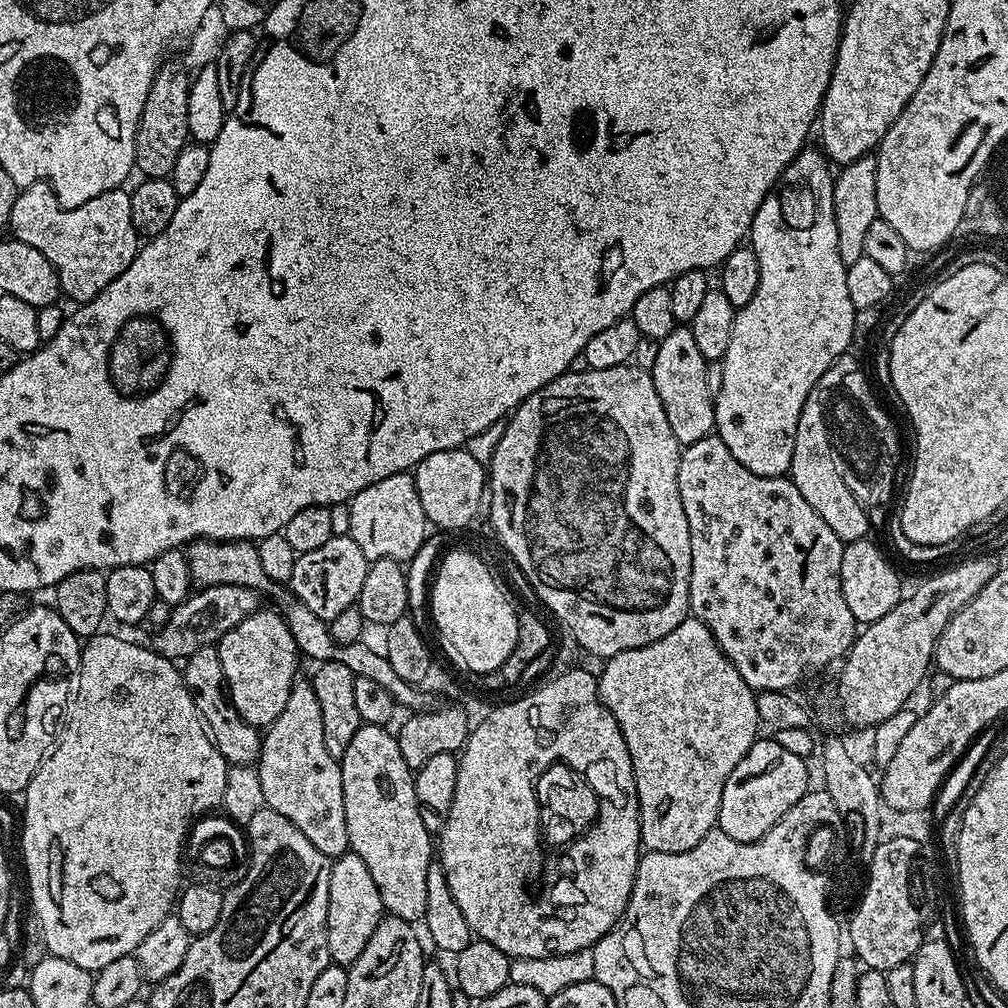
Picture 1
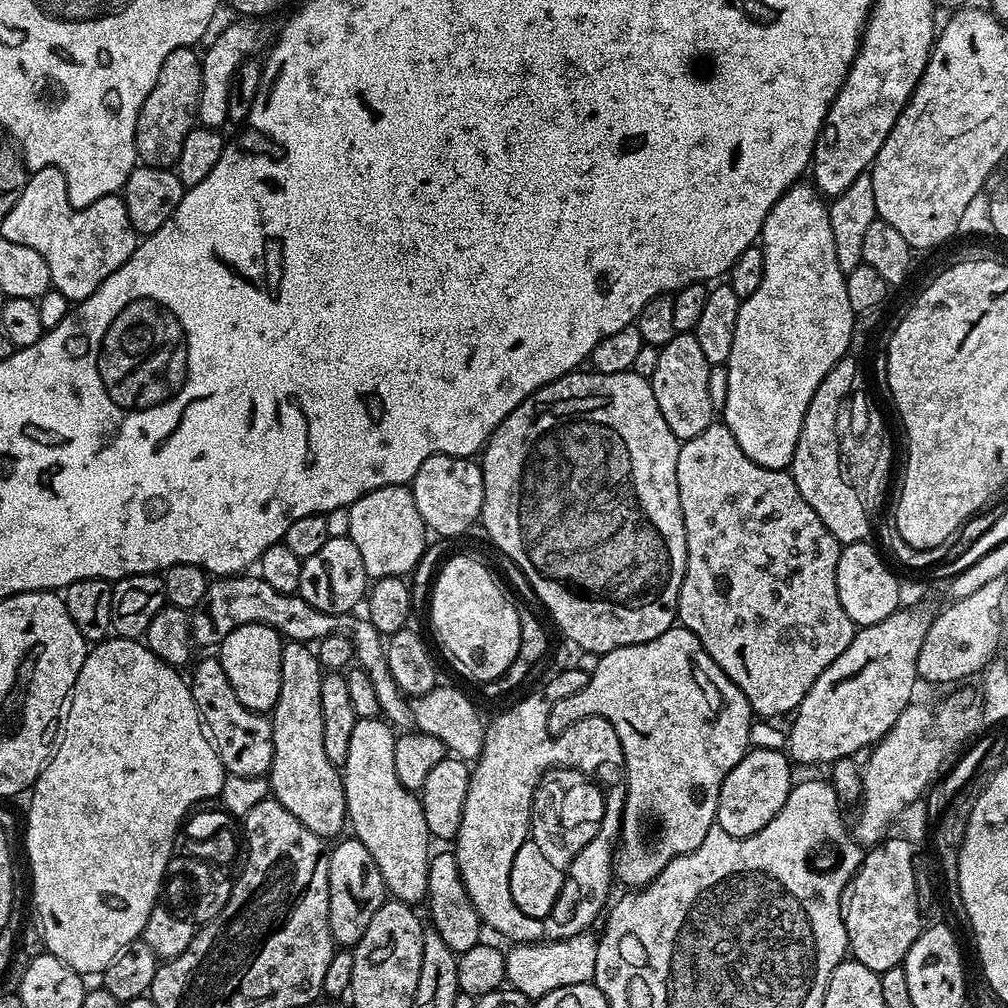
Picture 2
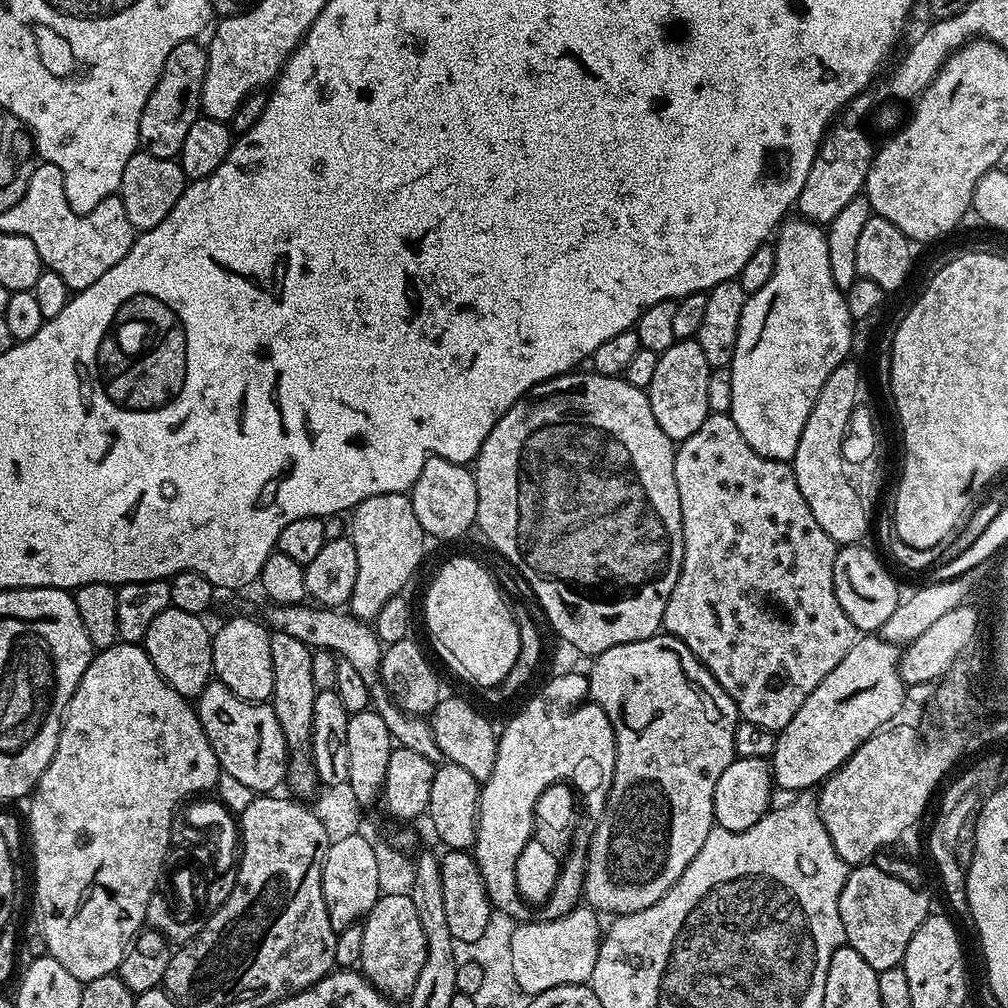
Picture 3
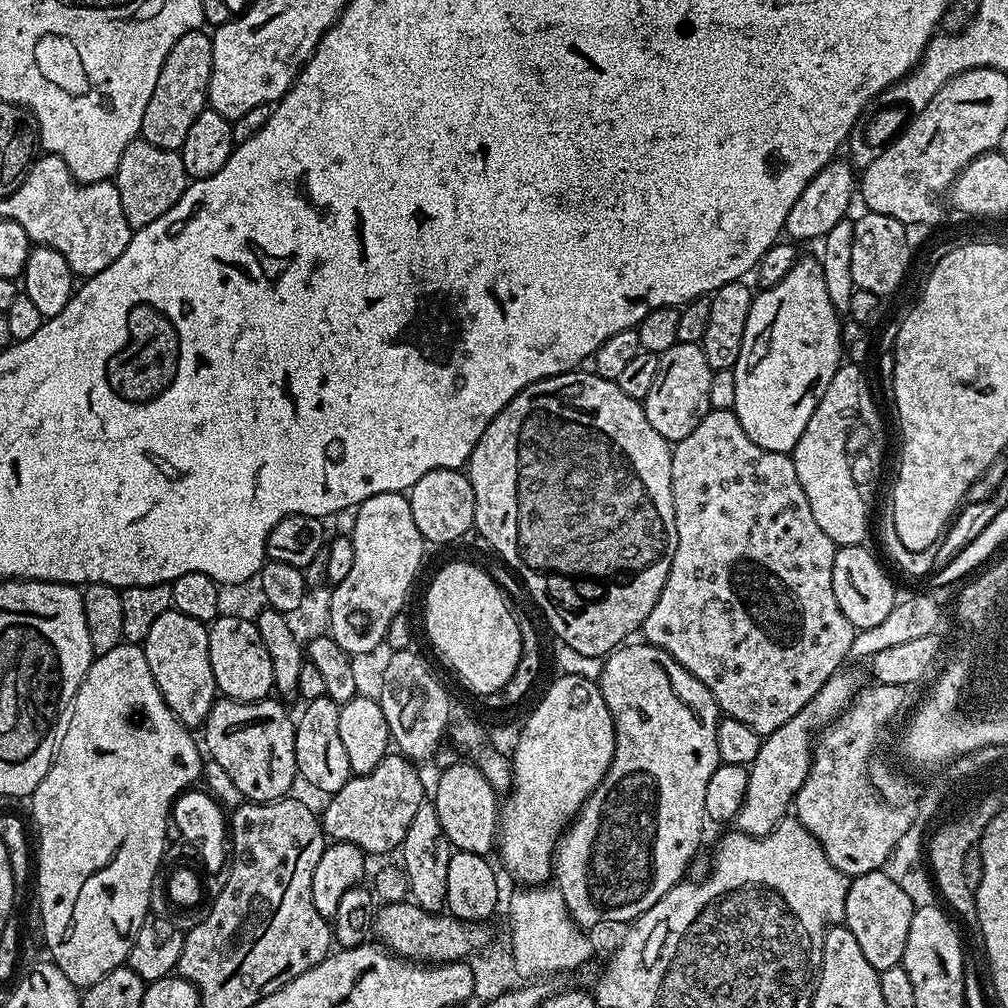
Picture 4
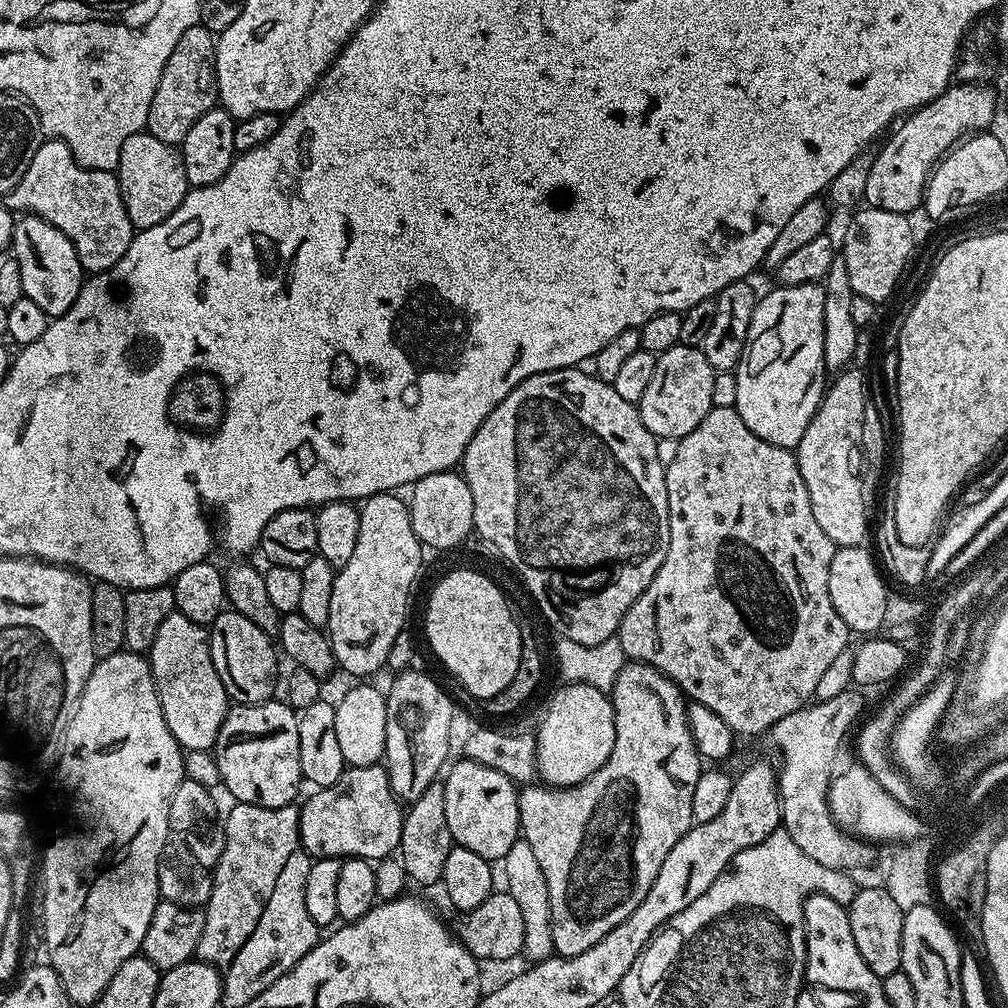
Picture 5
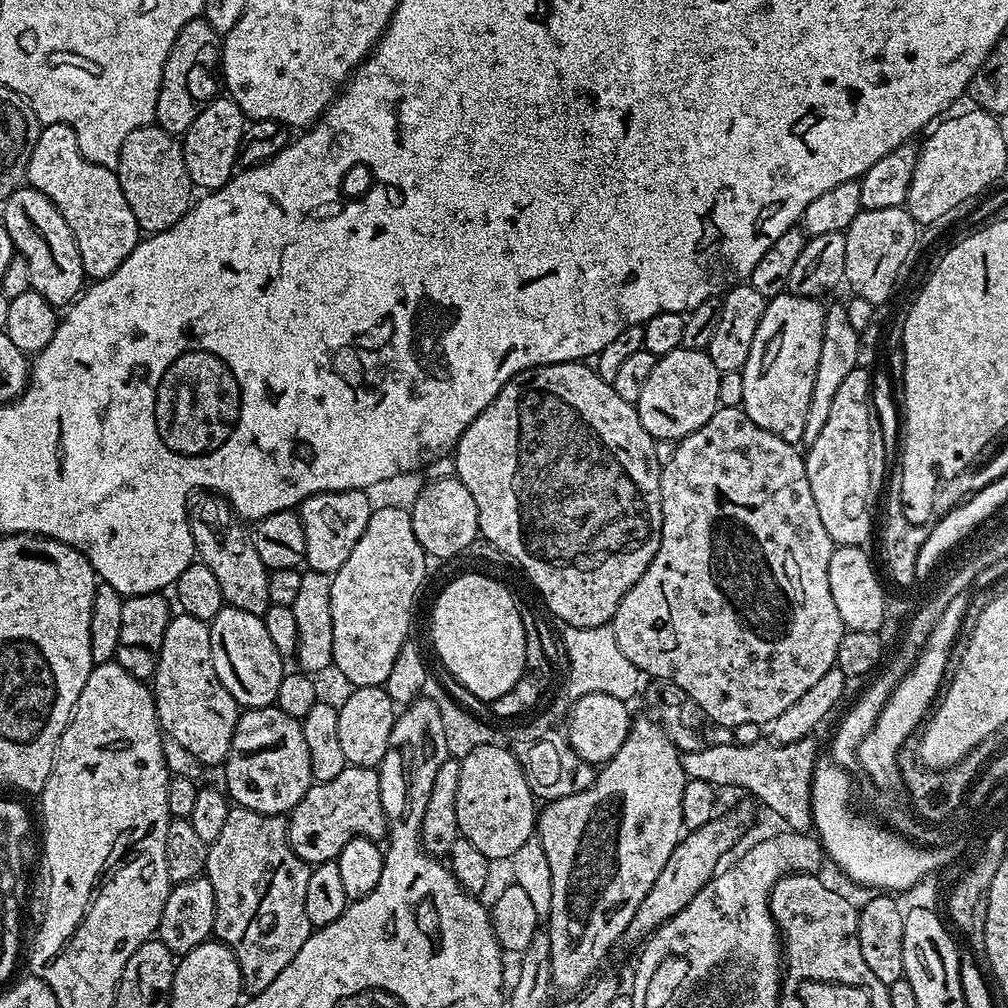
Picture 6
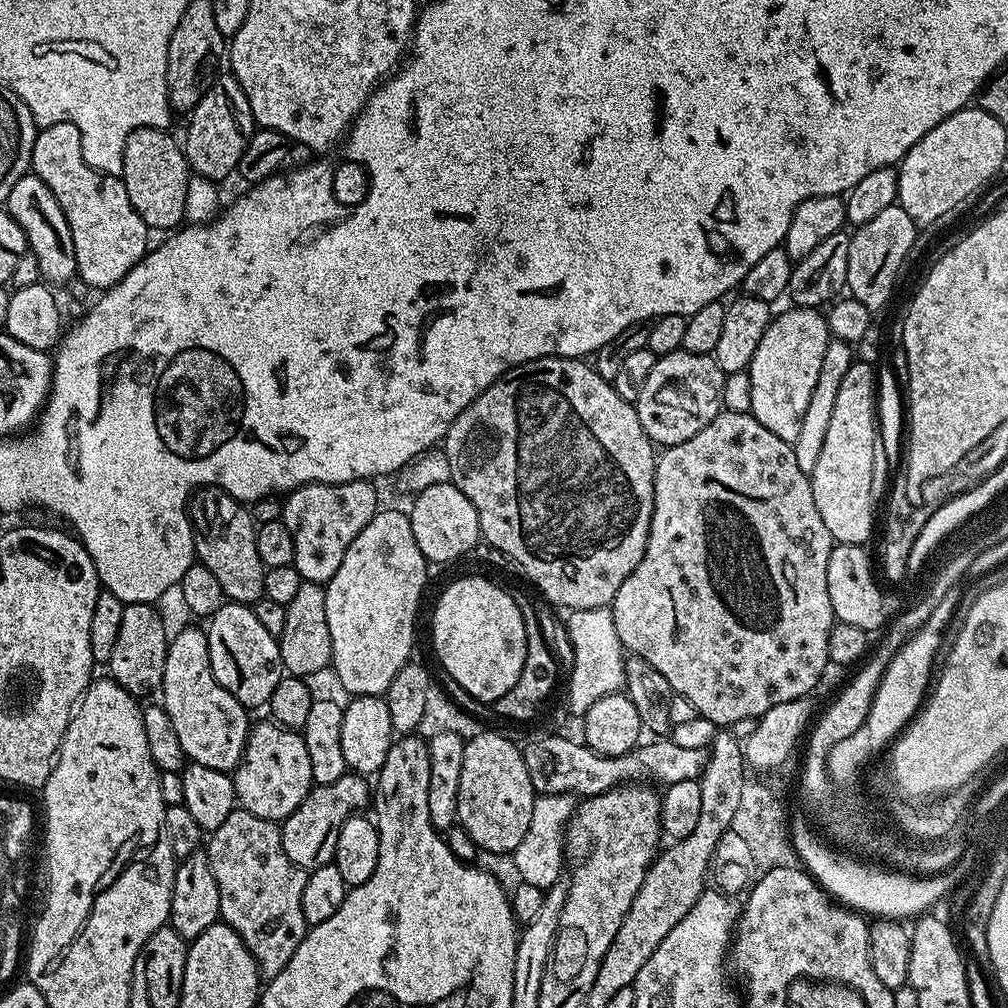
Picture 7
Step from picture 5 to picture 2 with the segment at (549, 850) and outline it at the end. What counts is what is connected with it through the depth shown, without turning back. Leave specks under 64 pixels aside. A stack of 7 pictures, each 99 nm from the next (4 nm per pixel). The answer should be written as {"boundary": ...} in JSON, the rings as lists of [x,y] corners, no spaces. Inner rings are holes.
{"boundary":[[[682,626],[670,627],[650,642],[622,646],[603,653],[594,672],[588,674],[588,681],[586,686],[582,686],[582,690],[570,694],[569,697],[558,698],[554,716],[555,727],[560,730],[567,729],[577,720],[585,720],[591,716],[604,716],[614,726],[614,734],[622,746],[624,755],[624,809],[620,812],[620,839],[614,853],[614,876],[619,883],[621,880],[622,883],[628,884],[624,886],[632,890],[639,890],[649,884],[674,858],[685,856],[686,853],[702,846],[702,838],[706,838],[706,834],[716,824],[722,782],[726,774],[730,774],[730,770],[734,770],[734,766],[738,766],[740,759],[750,750],[748,739],[750,726],[754,722],[754,713],[746,694],[742,694],[742,690],[738,690],[738,686],[734,686],[734,682],[730,682],[728,675],[720,669],[718,662],[714,662],[714,658],[706,654],[696,635]]]}

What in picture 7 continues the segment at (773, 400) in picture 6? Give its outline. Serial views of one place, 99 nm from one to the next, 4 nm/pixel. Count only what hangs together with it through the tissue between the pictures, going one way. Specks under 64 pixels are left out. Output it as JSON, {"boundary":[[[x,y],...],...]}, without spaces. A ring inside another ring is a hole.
{"boundary":[[[799,306],[789,309],[781,316],[779,313],[769,324],[766,334],[762,334],[762,342],[758,342],[758,350],[754,350],[754,358],[746,371],[750,378],[752,416],[762,422],[770,434],[778,434],[778,438],[792,444],[798,438],[814,382],[818,382],[818,370],[830,333],[827,319],[817,309]]]}

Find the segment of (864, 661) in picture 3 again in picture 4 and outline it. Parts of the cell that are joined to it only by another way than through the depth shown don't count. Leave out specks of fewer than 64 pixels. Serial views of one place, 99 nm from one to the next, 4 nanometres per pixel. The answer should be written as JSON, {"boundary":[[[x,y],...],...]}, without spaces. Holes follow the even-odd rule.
{"boundary":[[[849,670],[836,672],[814,694],[814,698],[786,726],[778,726],[770,735],[760,741],[758,758],[748,768],[748,785],[746,798],[738,810],[734,821],[735,831],[745,832],[747,836],[769,836],[780,825],[780,821],[789,815],[790,805],[798,794],[802,782],[806,782],[806,774],[812,765],[814,751],[814,732],[823,729],[840,719],[848,711],[851,703],[861,691],[862,684],[854,673]]]}

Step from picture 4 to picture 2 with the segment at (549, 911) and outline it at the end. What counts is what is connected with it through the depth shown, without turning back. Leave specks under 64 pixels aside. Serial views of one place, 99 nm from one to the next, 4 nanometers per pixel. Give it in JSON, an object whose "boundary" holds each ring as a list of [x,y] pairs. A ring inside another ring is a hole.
{"boundary":[[[591,931],[579,932],[577,936],[571,936],[565,940],[545,939],[539,944],[516,944],[507,949],[504,957],[506,966],[506,980],[511,987],[516,988],[522,994],[526,994],[529,1000],[535,1002],[541,996],[550,994],[550,990],[562,990],[562,986],[578,986],[579,984],[591,984],[596,978],[596,963],[598,962],[598,940]]]}

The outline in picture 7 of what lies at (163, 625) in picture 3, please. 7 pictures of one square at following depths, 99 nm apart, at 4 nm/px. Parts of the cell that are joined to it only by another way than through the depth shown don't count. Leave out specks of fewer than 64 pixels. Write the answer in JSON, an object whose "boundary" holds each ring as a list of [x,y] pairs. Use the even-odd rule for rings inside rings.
{"boundary":[[[203,627],[184,628],[169,639],[159,691],[164,692],[162,703],[166,714],[170,714],[170,726],[174,726],[174,734],[178,734],[178,742],[182,742],[191,763],[227,773],[240,765],[248,741],[250,712],[214,678],[208,634]]]}

